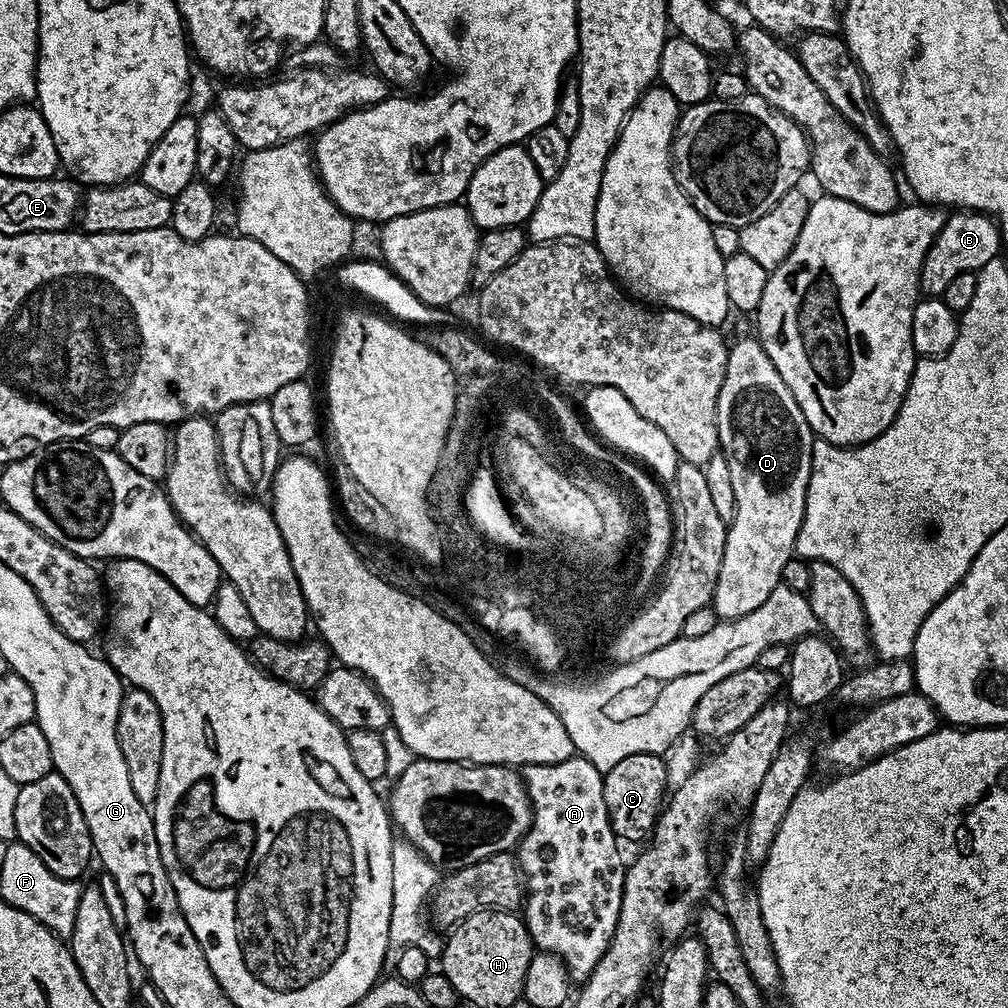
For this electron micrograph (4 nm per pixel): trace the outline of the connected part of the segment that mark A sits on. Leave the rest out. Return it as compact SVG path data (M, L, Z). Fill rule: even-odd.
M577 754L566 762L525 764L522 779L532 803L532 824L514 852L526 893L522 919L533 945L541 952L551 953L563 960L569 981L583 982L590 978L602 954L606 954L610 946L624 893L626 859L620 853L621 845L610 826L604 777L586 757Z

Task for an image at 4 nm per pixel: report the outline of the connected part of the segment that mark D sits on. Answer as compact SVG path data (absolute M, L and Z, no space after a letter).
M755 338L740 340L729 347L726 378L718 392L716 421L719 451L726 458L726 466L730 466L730 482L734 486L736 503L736 513L728 524L722 570L711 603L717 617L726 621L738 620L758 610L772 591L781 587L782 566L793 559L798 530L804 521L814 433L806 422L806 414L802 414L798 402L794 402L794 394L790 394L786 382L782 382L782 374L774 370L774 362L770 362L766 350Z

